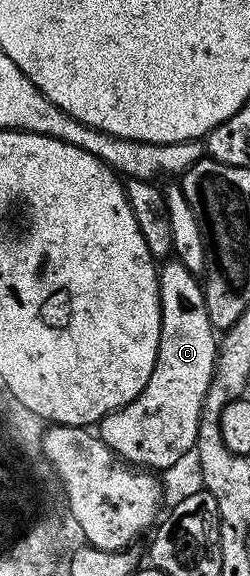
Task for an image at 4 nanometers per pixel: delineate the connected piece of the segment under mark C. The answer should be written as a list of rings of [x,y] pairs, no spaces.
[[[167,261],[159,267],[159,300],[159,352],[153,373],[136,399],[97,424],[98,437],[123,462],[155,473],[162,473],[194,448],[217,354],[217,328],[209,321],[202,282],[185,265]]]

